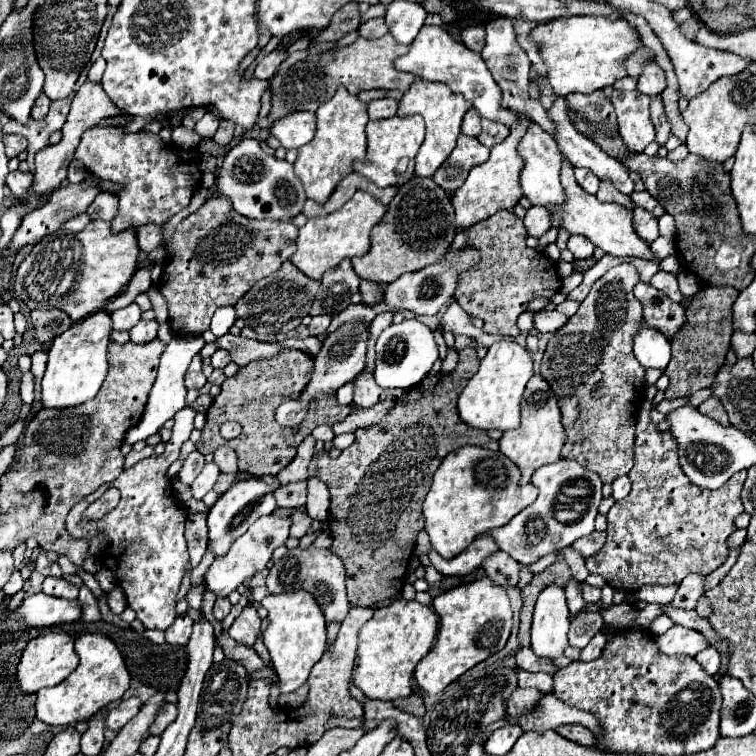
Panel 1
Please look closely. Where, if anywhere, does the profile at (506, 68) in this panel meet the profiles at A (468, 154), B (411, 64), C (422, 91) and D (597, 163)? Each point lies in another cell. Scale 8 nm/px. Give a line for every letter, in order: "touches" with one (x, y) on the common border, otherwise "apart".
A: apart
B: touches (499, 87)
C: apart
D: touches (550, 121)

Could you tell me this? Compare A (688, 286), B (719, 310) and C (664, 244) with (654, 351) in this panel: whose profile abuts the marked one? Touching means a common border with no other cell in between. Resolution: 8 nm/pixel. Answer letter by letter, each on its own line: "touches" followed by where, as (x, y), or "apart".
A: apart
B: touches (670, 354)
C: apart

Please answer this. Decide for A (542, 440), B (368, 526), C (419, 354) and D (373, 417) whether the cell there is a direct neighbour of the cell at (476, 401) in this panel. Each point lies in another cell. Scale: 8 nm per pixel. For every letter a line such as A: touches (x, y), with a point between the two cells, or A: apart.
A: touches (520, 406)
B: touches (457, 401)
C: apart
D: apart

